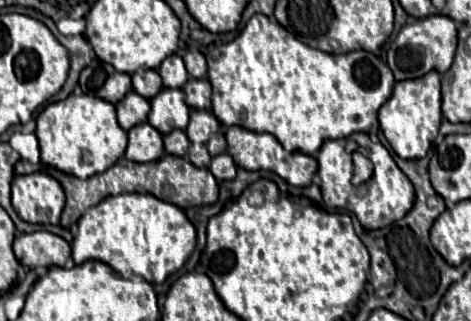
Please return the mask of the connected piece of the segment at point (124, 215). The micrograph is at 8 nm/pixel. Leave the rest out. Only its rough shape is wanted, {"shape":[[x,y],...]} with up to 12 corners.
{"shape":[[105,197],[79,219],[77,265],[163,283],[195,249],[183,209]]}

